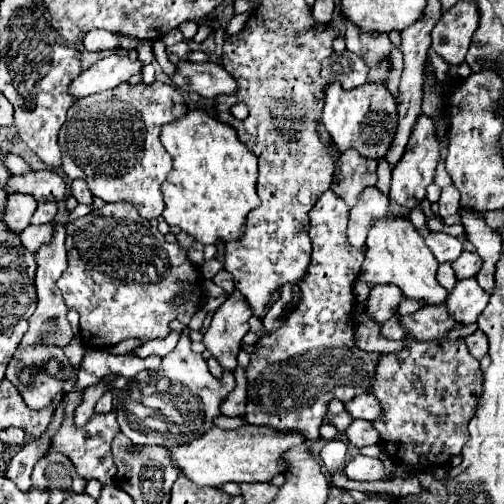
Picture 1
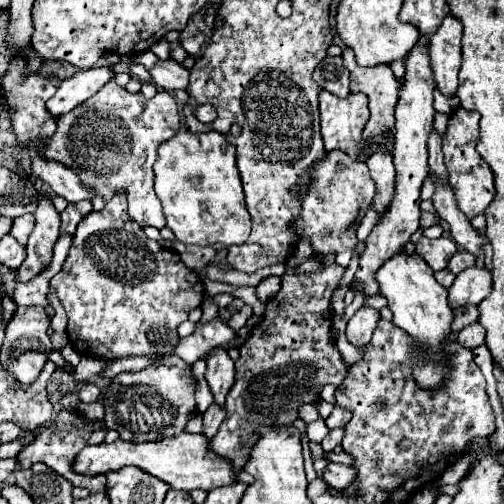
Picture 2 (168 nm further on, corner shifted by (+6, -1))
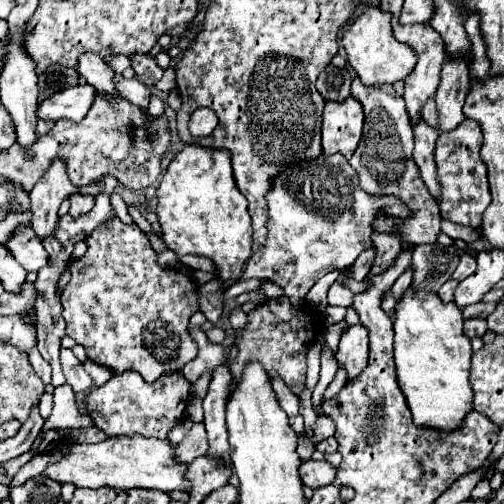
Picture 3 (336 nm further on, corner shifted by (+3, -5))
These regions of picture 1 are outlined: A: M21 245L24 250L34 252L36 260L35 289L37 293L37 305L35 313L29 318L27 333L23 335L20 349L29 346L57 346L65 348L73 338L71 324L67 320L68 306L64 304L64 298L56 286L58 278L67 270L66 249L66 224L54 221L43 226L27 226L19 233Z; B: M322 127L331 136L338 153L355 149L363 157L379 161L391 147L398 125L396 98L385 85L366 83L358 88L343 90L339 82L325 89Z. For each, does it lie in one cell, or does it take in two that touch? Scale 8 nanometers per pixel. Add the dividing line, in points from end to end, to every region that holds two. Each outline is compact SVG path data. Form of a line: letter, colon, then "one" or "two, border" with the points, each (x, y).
A: two, border (54, 223), (50, 239), (34, 252)
B: one

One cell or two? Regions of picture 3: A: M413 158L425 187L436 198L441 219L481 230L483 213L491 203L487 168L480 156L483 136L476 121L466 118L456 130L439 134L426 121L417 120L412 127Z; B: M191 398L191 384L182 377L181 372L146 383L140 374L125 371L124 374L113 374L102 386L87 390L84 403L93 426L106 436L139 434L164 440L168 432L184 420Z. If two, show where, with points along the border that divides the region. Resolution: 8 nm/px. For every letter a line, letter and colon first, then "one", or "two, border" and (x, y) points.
A: two, border (439, 134), (434, 143), (433, 150), (435, 176), (440, 187), (436, 198)
B: one

